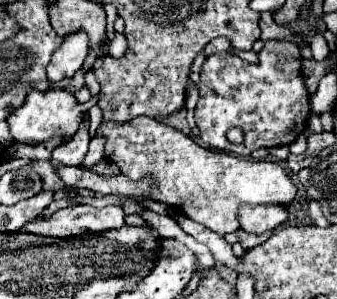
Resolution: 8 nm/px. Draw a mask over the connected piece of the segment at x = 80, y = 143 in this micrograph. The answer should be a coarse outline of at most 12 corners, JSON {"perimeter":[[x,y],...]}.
{"perimeter":[[87,126],[53,150],[53,168],[81,166]]}

